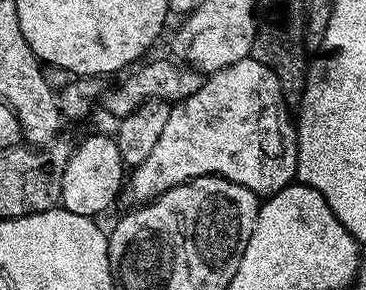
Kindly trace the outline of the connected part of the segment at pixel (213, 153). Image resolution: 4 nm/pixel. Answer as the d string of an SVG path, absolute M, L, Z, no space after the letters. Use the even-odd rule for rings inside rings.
M253 55L209 74L196 95L177 102L168 115L168 124L160 131L155 149L144 163L133 166L128 177L128 193L134 203L155 201L164 191L182 185L191 177L223 177L240 183L257 193L259 198L279 193L298 175L298 131L295 118L286 110L288 98L280 87L280 79Z

